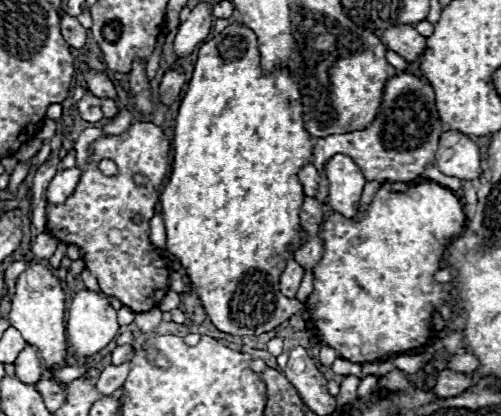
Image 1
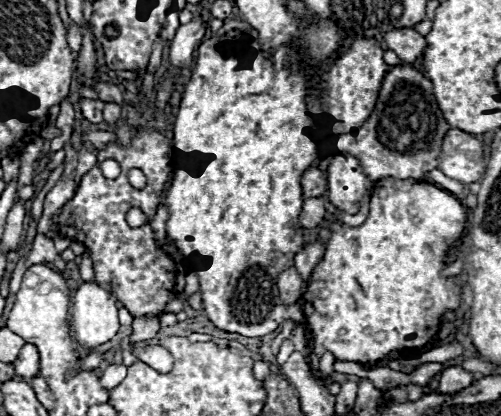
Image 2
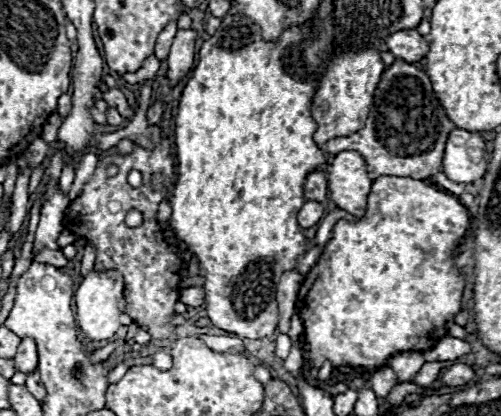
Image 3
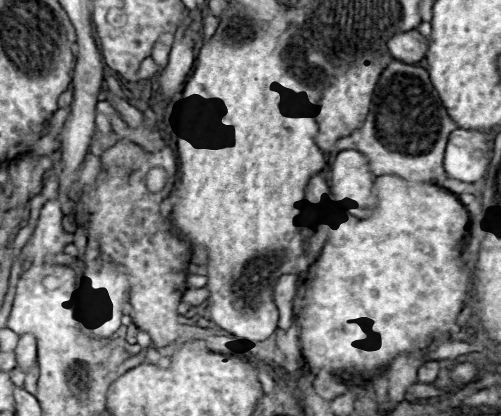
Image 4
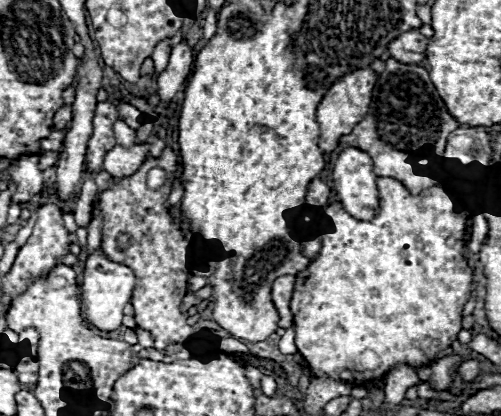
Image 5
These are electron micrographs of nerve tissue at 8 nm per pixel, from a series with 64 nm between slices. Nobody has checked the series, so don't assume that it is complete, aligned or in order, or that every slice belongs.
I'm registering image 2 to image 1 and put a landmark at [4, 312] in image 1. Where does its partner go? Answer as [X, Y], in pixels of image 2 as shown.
[4, 312]

